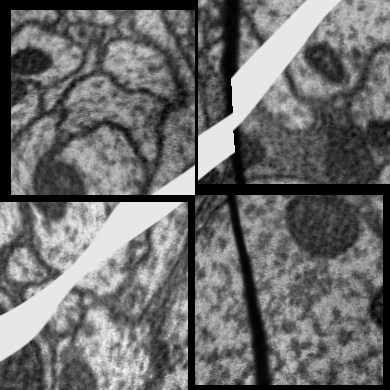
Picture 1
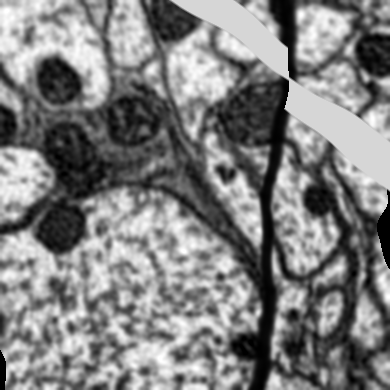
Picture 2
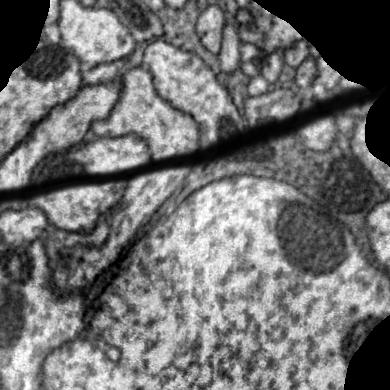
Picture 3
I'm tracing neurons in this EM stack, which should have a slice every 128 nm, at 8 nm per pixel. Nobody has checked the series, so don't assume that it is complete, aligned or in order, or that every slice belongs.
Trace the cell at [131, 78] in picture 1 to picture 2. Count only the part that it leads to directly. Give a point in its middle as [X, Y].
[308, 39]

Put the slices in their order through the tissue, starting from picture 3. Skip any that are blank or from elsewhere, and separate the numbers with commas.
3, 1, 2

